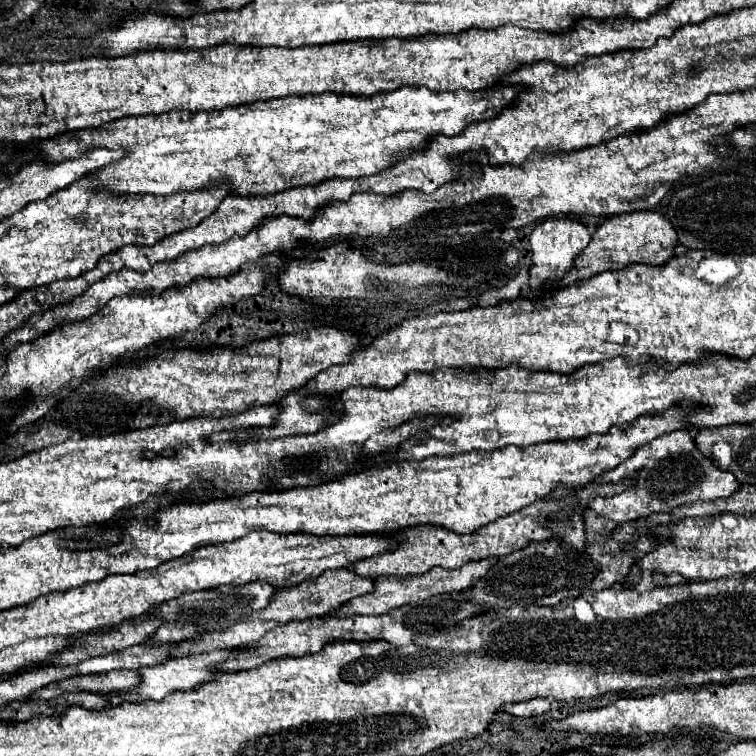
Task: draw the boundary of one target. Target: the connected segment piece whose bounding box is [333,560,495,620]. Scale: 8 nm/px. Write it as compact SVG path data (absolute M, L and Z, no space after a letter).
M481 560L479 564L467 564L467 568L459 568L459 570L451 570L451 572L447 572L443 568L433 568L431 572L421 574L421 576L403 576L403 578L399 578L399 576L379 576L379 578L375 578L373 592L349 600L333 616L339 618L339 620L355 616L355 614L381 616L381 614L385 614L393 608L403 606L403 604L413 604L417 600L425 600L425 598L431 598L431 596L437 596L437 594L449 594L453 590L465 590L465 588L471 588L493 564L495 564L495 560Z

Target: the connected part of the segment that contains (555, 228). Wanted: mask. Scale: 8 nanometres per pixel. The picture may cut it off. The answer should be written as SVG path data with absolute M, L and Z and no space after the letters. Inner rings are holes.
M547 218L537 224L537 228L531 232L531 252L533 252L533 266L531 266L531 290L541 294L545 288L549 288L553 282L559 280L567 270L571 270L571 264L575 262L575 256L583 252L583 248L589 244L589 232L585 224L571 220L571 218Z

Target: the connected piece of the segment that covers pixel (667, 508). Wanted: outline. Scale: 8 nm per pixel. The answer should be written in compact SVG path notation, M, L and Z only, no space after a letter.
M673 432L667 436L659 436L659 440L653 440L651 444L645 444L631 456L631 460L625 460L619 468L613 468L611 472L605 472L605 476L595 478L595 482L619 482L623 478L631 478L637 482L637 486L629 488L627 492L621 492L619 496L613 498L595 498L591 500L591 510L597 514L623 524L623 522L633 522L637 518L645 518L655 512L671 512L677 506L683 506L687 502L697 502L697 500L719 500L727 498L737 492L739 482L731 472L723 472L711 464L705 456L699 456L695 452L695 442L689 432Z

